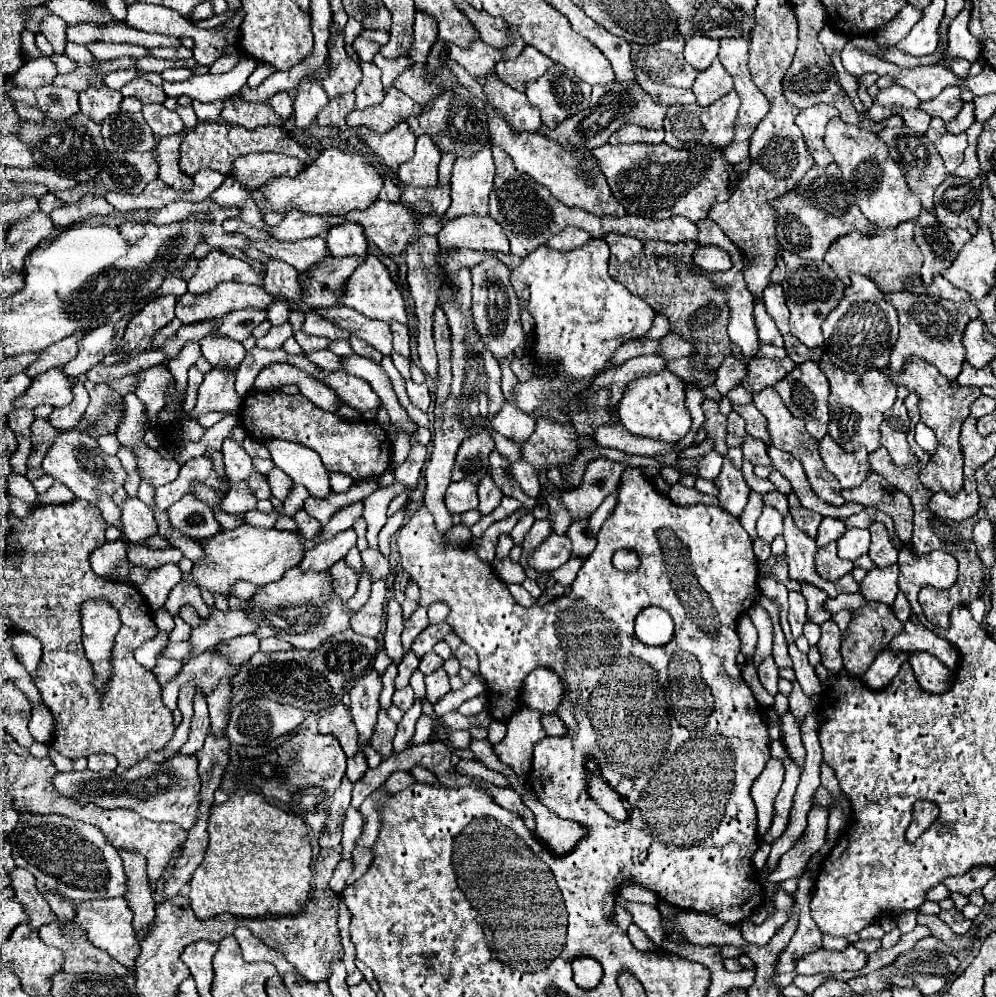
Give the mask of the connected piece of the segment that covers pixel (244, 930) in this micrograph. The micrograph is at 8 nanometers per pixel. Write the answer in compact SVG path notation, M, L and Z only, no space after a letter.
M238 927L238 929L234 931L234 937L236 937L238 943L240 943L244 961L248 961L248 963L252 963L252 961L268 961L268 963L272 963L272 965L276 967L278 975L284 977L286 973L292 973L298 981L302 979L302 977L294 971L292 963L288 963L288 961L284 959L284 955L280 955L280 951L268 949L268 945L264 945L260 939L256 939L256 937L248 931L248 927Z

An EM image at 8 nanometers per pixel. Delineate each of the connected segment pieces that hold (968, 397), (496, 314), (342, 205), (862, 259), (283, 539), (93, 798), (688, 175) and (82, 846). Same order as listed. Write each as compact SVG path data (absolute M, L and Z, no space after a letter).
M908 359L904 365L904 371L900 375L892 375L888 369L884 369L884 373L896 383L896 385L904 385L906 389L914 391L920 395L920 415L922 421L936 433L938 437L938 449L936 453L930 457L930 461L922 467L920 471L920 481L924 487L928 487L930 491L948 491L948 493L956 493L958 489L962 489L962 463L964 463L964 455L962 455L962 447L960 447L960 427L964 423L964 419L970 415L970 405L980 397L980 387L962 387L954 381L948 381L946 377L942 377L936 367L920 361L920 359Z
M488 253L488 259L484 263L472 267L472 313L474 313L474 325L484 341L484 345L494 353L496 359L506 357L512 363L512 371L520 381L528 381L534 373L534 363L530 359L516 359L514 349L522 347L526 341L526 333L522 331L520 323L520 309L518 309L518 297L510 283L510 271L500 263L500 259L492 259L492 253Z
M328 147L320 157L308 165L298 177L276 177L270 179L258 191L252 191L252 199L258 207L282 213L286 209L298 209L314 215L346 215L348 211L368 209L382 189L382 179L376 169L360 153L344 153L338 147Z
M904 221L894 229L876 229L874 235L866 233L848 233L840 237L832 247L828 249L828 255L824 261L836 271L836 275L848 285L848 279L852 273L860 273L866 277L872 277L880 291L884 293L896 293L904 291L908 283L920 283L920 269L922 269L922 253L916 247L914 241L914 221Z
M240 525L234 531L220 531L214 537L204 541L206 559L194 563L192 575L198 587L204 587L212 593L222 593L228 597L228 589L238 579L268 585L272 581L280 581L284 571L296 567L304 557L304 535L298 531L278 531L278 529L256 529L248 525Z
M174 755L170 759L166 759L164 763L154 763L154 761L140 761L134 765L132 769L134 773L134 779L130 773L114 773L110 775L110 771L90 771L90 769L84 769L84 771L68 771L68 773L62 773L58 771L54 777L52 777L52 785L54 789L68 797L68 799L76 799L82 807L88 805L88 803L96 803L100 805L102 809L118 809L118 807L126 807L126 809L132 809L136 811L138 815L142 815L144 819L150 819L150 821L164 821L164 823L174 823L174 825L180 825L182 829L190 831L194 821L196 821L196 811L200 807L200 787L196 787L192 783L192 779L200 779L198 771L196 771L196 757L194 755Z
M626 143L592 149L602 173L608 179L612 195L630 215L648 219L668 219L672 215L688 217L692 223L708 217L714 203L726 201L736 189L738 175L724 159L720 147L698 143L692 149L674 149L666 143Z
M20 815L10 837L12 857L18 867L28 869L40 885L72 901L94 901L126 897L126 875L118 851L104 839L98 827L78 823L62 815Z

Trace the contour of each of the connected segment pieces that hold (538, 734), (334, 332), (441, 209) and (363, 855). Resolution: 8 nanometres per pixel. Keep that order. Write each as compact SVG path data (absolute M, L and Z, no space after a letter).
M520 707L512 715L512 727L502 743L494 747L500 761L510 765L518 777L526 777L530 771L532 749L534 745L546 737L546 731L540 725L542 713L528 711L528 707Z
M308 309L306 313L306 321L302 325L302 331L308 335L320 335L320 337L328 337L328 339L348 339L350 333L342 331L336 327L336 323L328 323L328 319L320 317L320 313L316 309Z
M436 185L436 187L404 187L402 203L406 203L408 207L412 207L418 215L428 215L428 213L436 213L436 215L444 215L446 209L450 207L450 185Z
M356 847L354 849L354 865L356 865L356 869L354 869L354 873L348 878L347 885L351 885L360 879L370 869L372 861L374 861L372 847Z

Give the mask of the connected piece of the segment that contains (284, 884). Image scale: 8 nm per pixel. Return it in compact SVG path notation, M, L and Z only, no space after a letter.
M260 793L232 795L222 805L210 807L208 817L208 847L204 861L196 867L190 879L190 905L198 919L210 919L220 913L232 913L236 917L284 917L302 909L310 895L312 881L312 845L308 839L308 827L296 815L290 815L270 805Z

